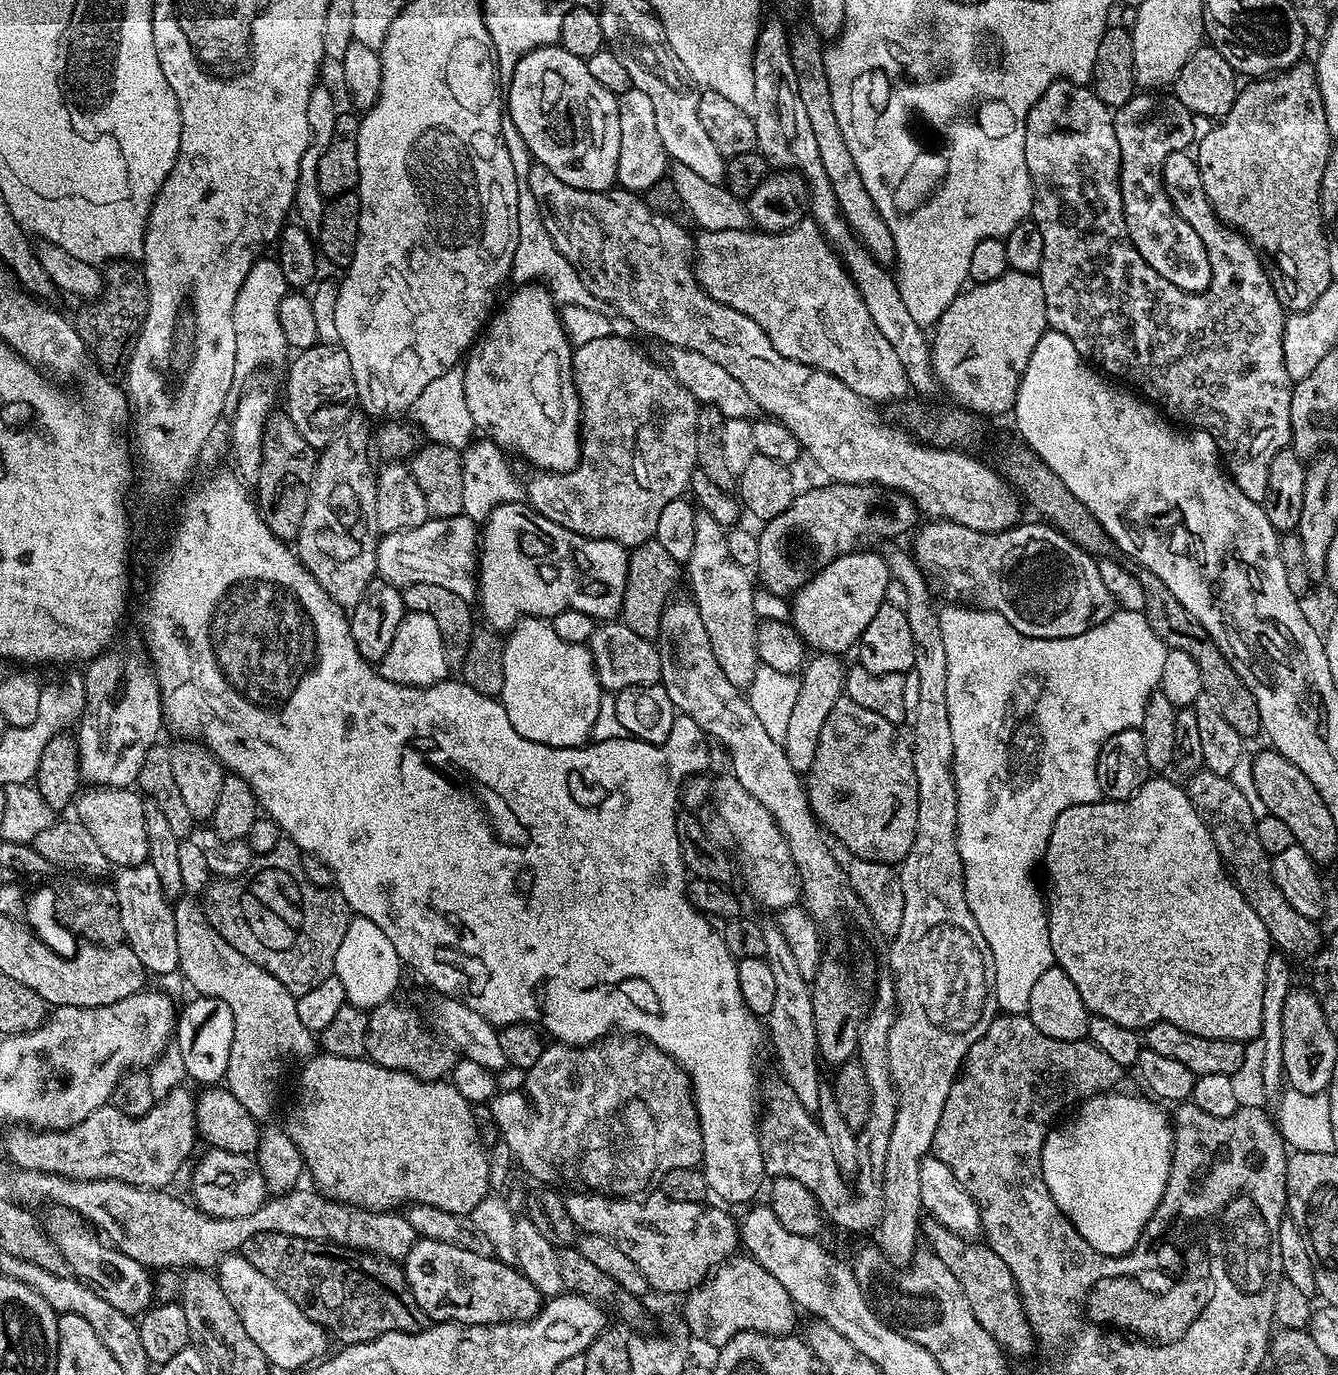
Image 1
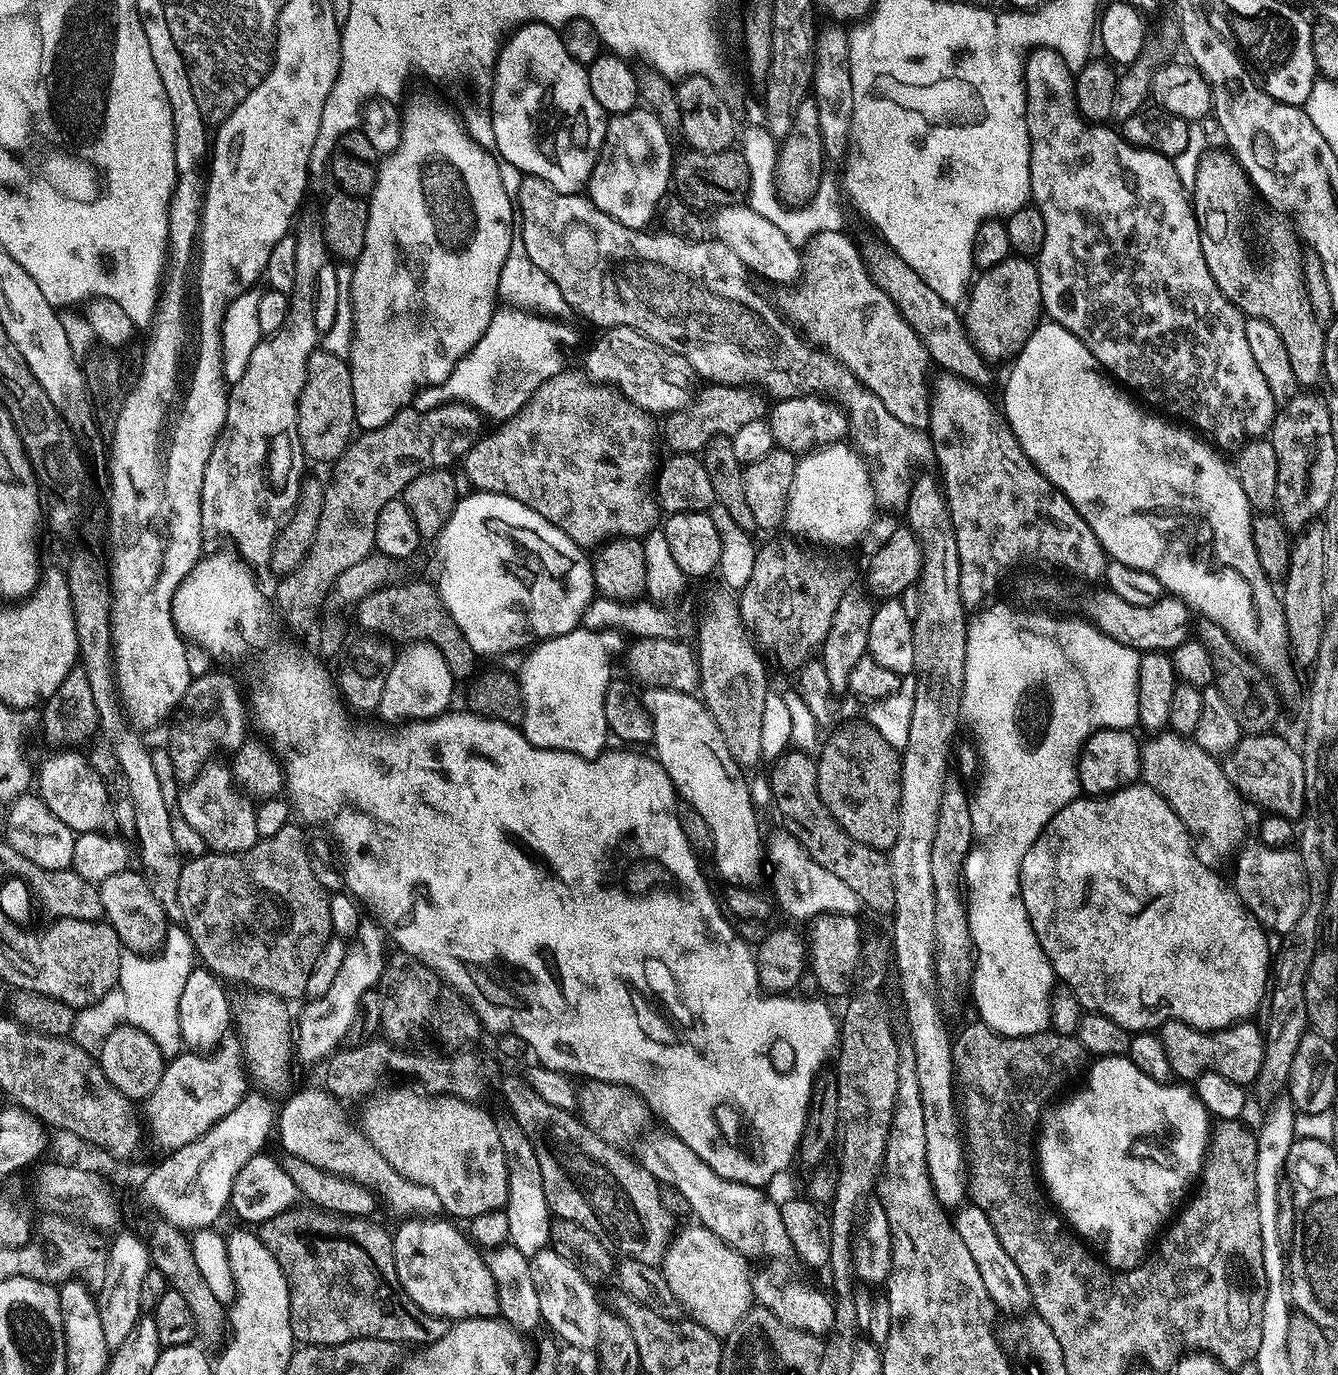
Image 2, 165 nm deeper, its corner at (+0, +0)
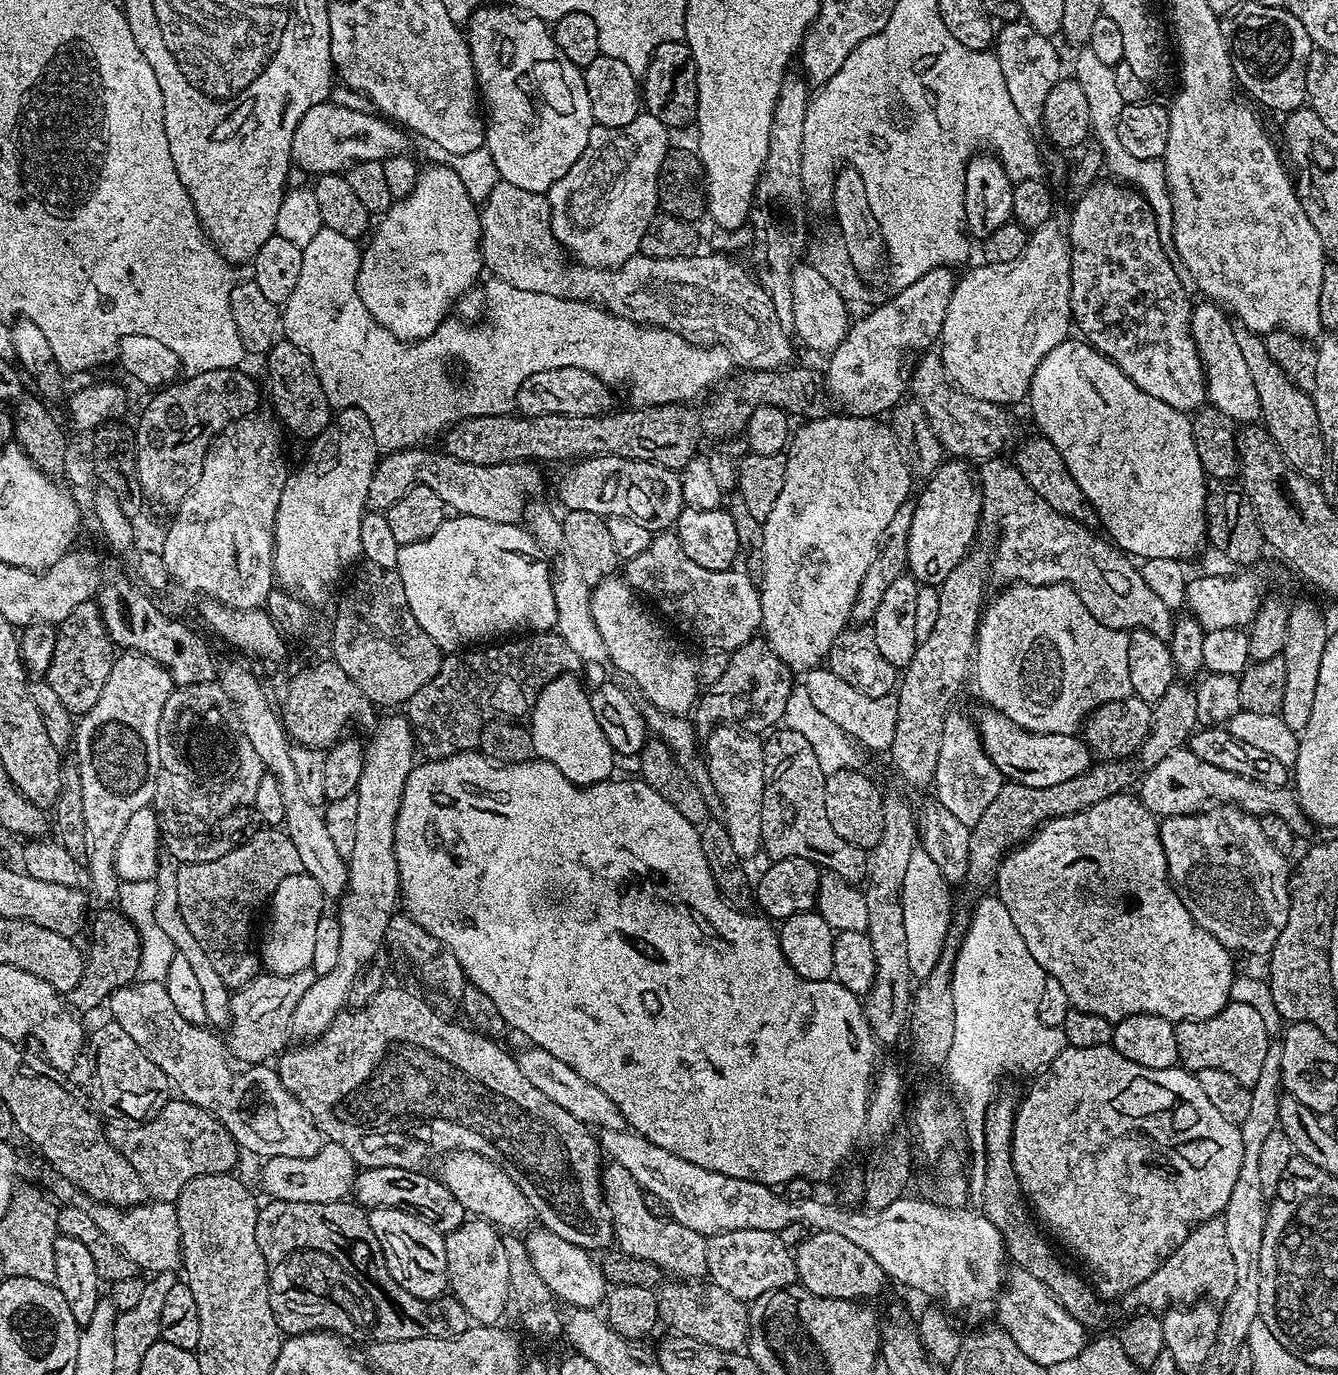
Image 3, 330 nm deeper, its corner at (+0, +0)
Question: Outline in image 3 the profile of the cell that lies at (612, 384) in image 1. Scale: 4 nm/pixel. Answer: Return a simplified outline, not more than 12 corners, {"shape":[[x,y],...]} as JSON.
{"shape":[[428,446],[379,457],[368,508],[430,486],[453,513],[525,519],[532,462],[474,465]]}

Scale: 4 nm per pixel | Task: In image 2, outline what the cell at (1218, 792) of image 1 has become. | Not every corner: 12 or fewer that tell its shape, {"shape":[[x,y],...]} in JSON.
{"shape":[[1160,730],[1140,780],[1193,837],[1224,844],[1241,795],[1195,739]]}

